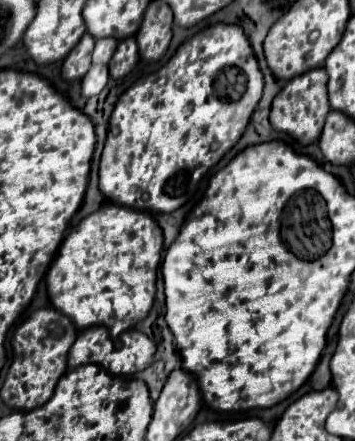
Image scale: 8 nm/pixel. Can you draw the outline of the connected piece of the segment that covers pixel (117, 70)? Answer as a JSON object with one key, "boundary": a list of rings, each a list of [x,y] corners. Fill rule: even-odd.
{"boundary":[[[125,38],[119,42],[117,52],[113,54],[113,60],[109,62],[109,76],[111,78],[123,78],[125,74],[129,74],[133,70],[133,66],[139,60],[139,52],[137,52],[137,42],[135,38]]]}

